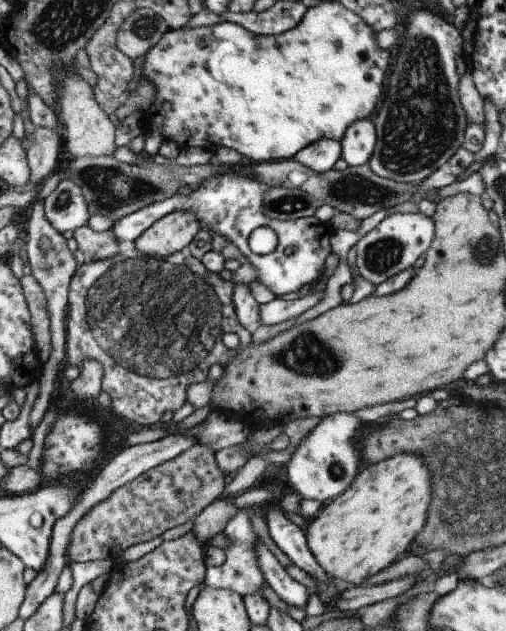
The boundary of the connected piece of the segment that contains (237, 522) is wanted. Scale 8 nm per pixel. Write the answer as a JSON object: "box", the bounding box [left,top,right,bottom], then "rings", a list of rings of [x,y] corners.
{"box":[184,510,263,614],"rings":[[[238,510],[238,512],[230,518],[228,524],[224,526],[222,532],[227,538],[227,548],[222,549],[225,554],[224,563],[220,566],[205,567],[205,575],[202,582],[190,588],[184,598],[185,614],[186,612],[191,613],[191,606],[198,593],[204,587],[228,589],[239,594],[241,598],[244,595],[260,593],[258,589],[262,586],[263,576],[260,574],[260,570],[258,570],[255,561],[255,546],[259,538],[252,531],[252,526],[250,526],[245,512]]]}

